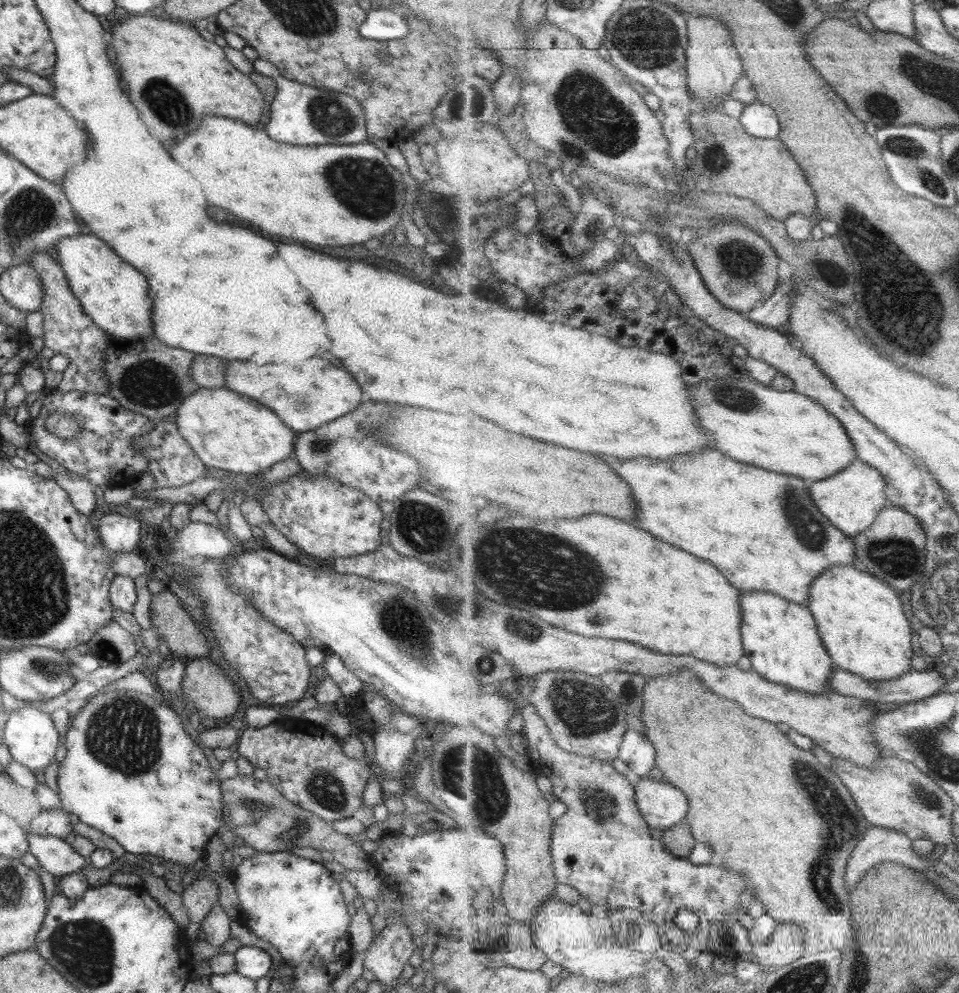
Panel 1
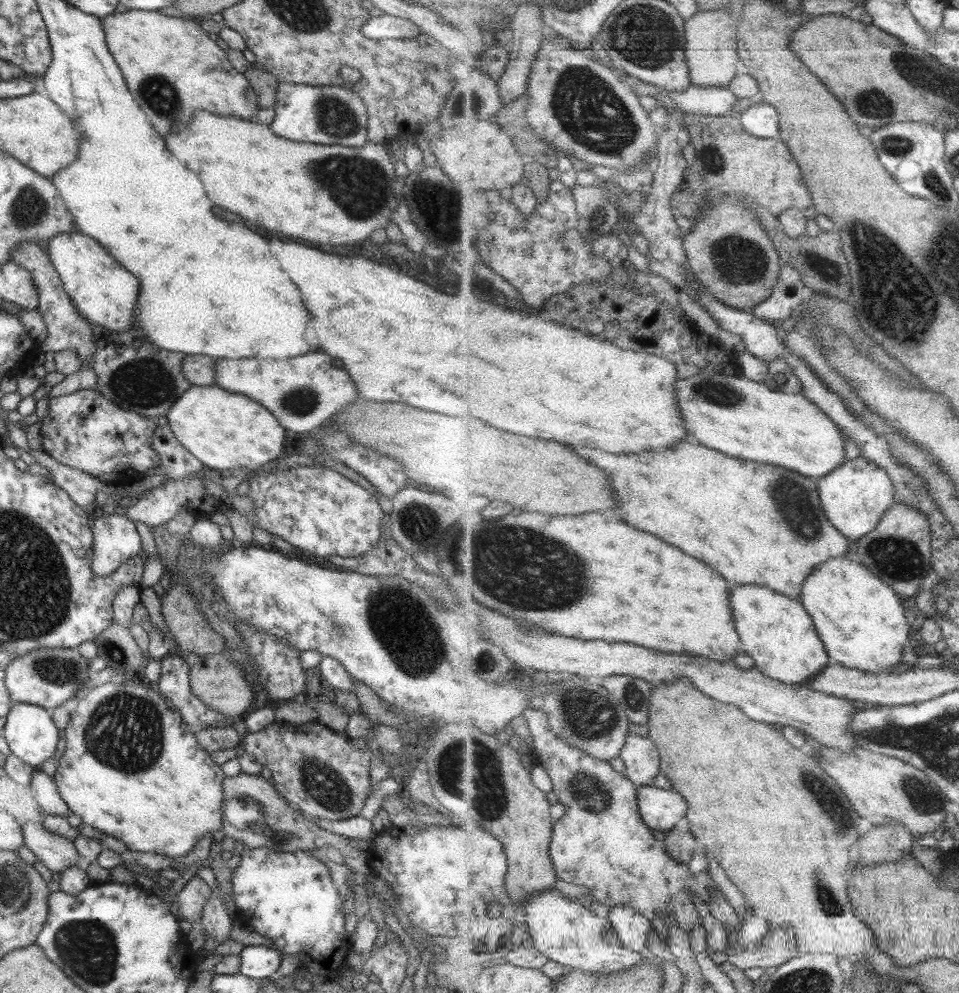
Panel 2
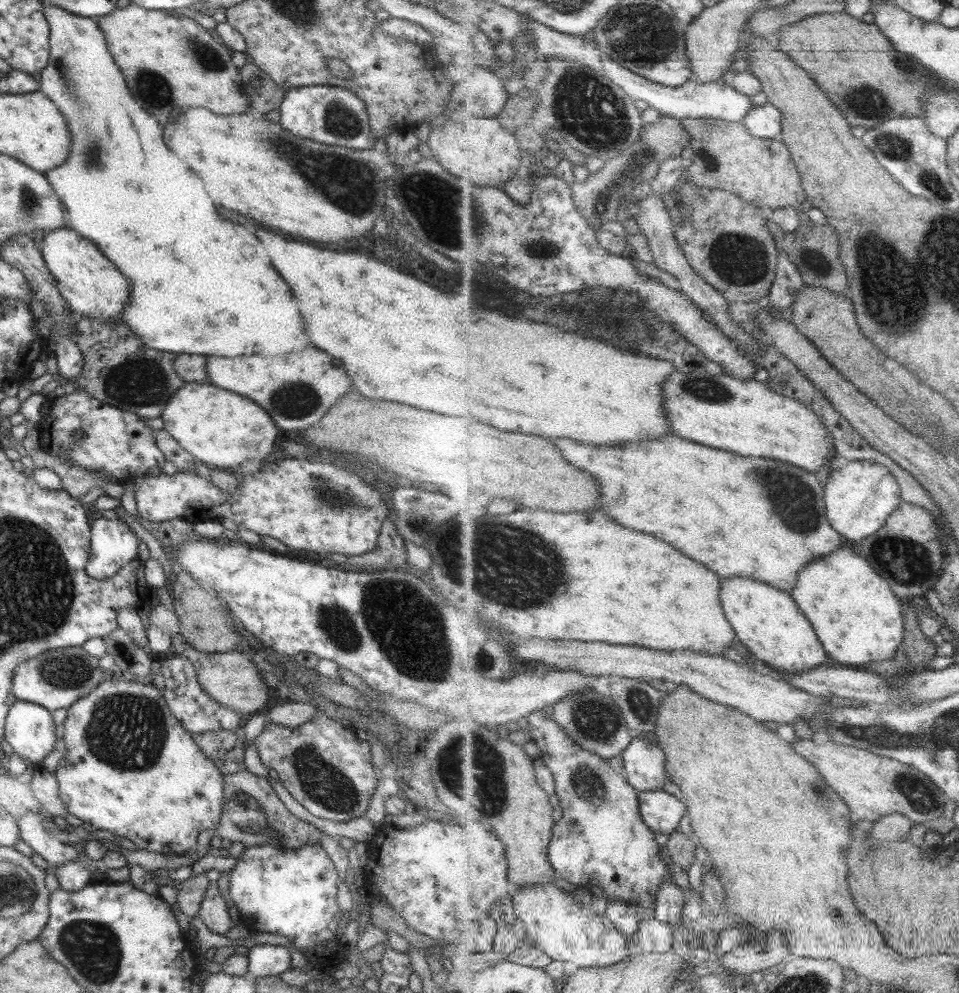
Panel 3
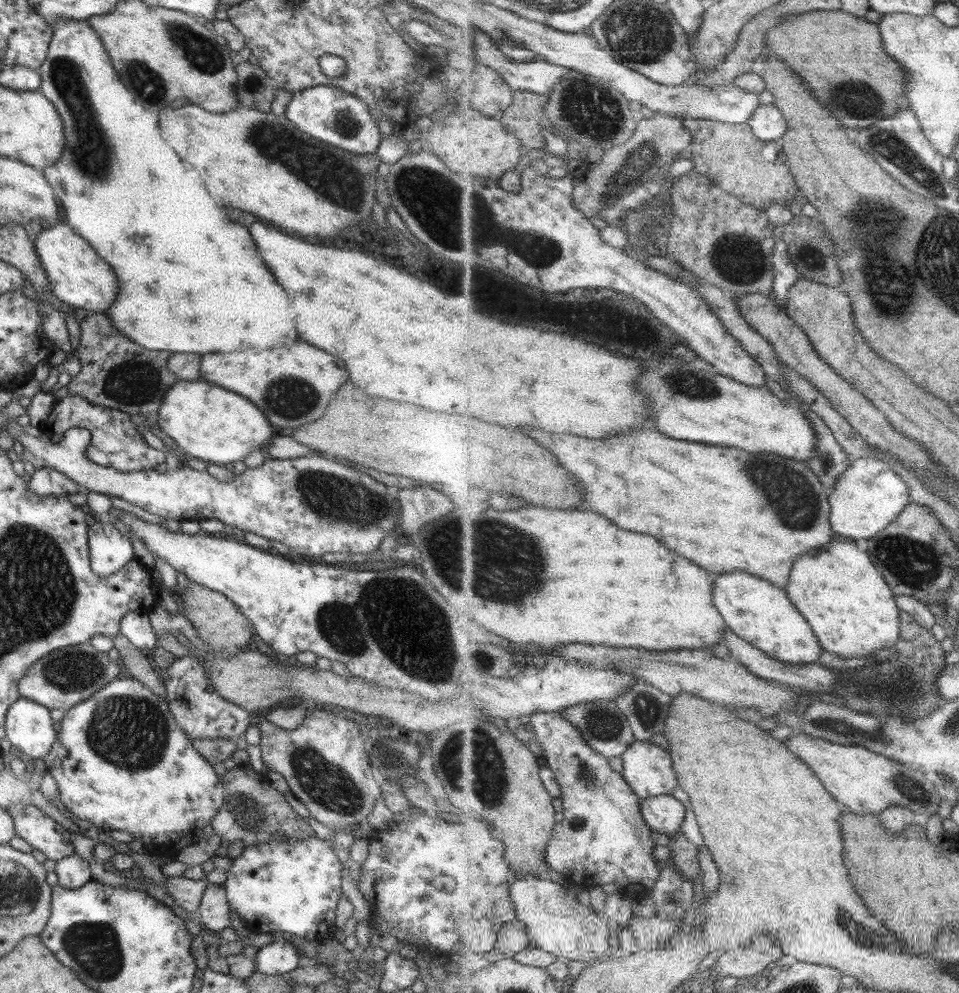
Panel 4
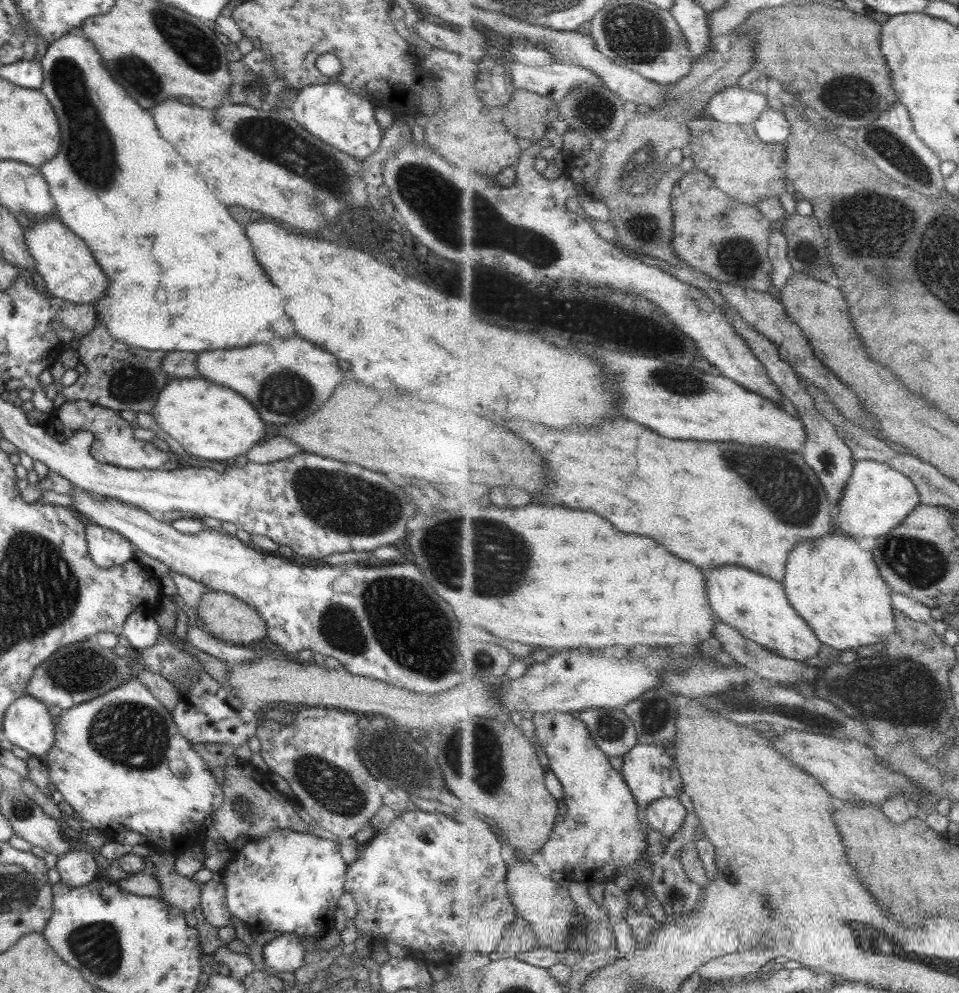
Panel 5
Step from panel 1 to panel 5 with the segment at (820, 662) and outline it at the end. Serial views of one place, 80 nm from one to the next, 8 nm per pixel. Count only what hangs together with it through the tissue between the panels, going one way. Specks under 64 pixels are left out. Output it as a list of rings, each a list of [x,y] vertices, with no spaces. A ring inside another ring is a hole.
[[[724,564],[721,568],[714,568],[710,572],[710,575],[706,577],[706,583],[709,602],[712,604],[716,616],[723,623],[735,627],[745,638],[758,642],[779,656],[797,661],[815,661],[821,650],[822,642],[809,623],[805,622],[804,618],[797,613],[796,608],[793,608],[781,581],[737,564]]]

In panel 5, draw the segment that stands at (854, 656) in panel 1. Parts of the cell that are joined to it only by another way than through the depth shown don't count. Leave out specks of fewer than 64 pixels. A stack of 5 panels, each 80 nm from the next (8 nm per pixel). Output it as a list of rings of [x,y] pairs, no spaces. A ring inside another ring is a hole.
[[[829,533],[819,539],[810,539],[797,545],[789,555],[783,582],[793,608],[816,632],[819,640],[841,652],[855,652],[861,646],[884,645],[896,631],[893,616],[892,588],[881,576],[872,552],[863,550],[855,539],[842,533]]]

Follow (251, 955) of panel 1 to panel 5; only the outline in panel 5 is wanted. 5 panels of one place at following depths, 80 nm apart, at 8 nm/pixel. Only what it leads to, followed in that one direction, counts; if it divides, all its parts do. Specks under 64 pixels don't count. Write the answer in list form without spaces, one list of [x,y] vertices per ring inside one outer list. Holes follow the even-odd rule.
[[[283,933],[262,945],[263,964],[273,975],[280,972],[293,973],[299,969],[305,964],[305,953],[295,933]]]

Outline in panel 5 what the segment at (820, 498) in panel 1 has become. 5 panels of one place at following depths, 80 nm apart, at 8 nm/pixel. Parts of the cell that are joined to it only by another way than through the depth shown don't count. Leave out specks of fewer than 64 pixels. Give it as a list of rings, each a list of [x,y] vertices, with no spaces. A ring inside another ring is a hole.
[[[858,459],[849,486],[845,488],[845,498],[839,504],[836,526],[853,539],[880,537],[907,521],[921,504],[920,490],[911,477],[885,462]]]

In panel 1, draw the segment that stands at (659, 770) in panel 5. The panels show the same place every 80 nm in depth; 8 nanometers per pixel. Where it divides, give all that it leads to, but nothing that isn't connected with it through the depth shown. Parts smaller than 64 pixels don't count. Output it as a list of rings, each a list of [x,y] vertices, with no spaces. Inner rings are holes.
[[[628,729],[620,746],[620,759],[627,764],[632,776],[645,777],[657,767],[657,750],[645,732]]]

